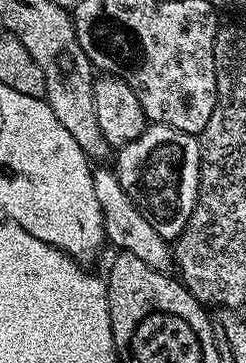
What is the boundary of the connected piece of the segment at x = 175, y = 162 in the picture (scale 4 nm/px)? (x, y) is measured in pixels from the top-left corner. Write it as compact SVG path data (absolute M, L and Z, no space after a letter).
M156 123L146 124L143 135L116 150L115 176L135 207L166 239L176 239L187 227L197 202L201 147L192 133Z

